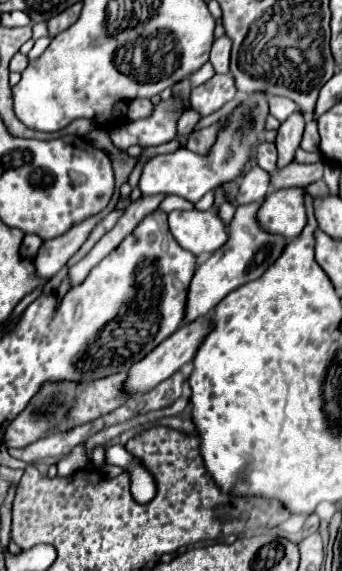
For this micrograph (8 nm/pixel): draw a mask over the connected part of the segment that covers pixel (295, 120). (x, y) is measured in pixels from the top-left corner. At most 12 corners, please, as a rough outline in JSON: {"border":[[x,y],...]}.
{"border":[[292,113],[278,129],[276,149],[282,169],[294,161],[304,131],[304,115]]}

